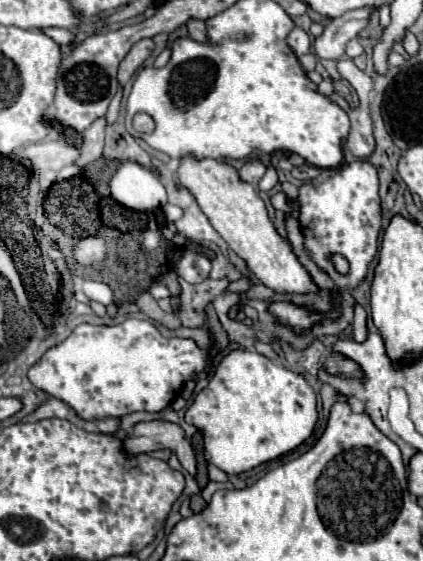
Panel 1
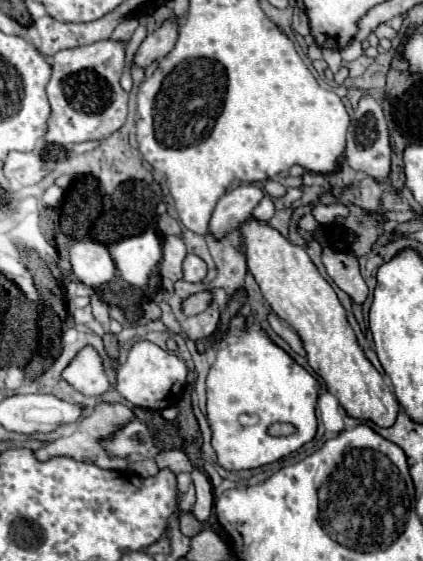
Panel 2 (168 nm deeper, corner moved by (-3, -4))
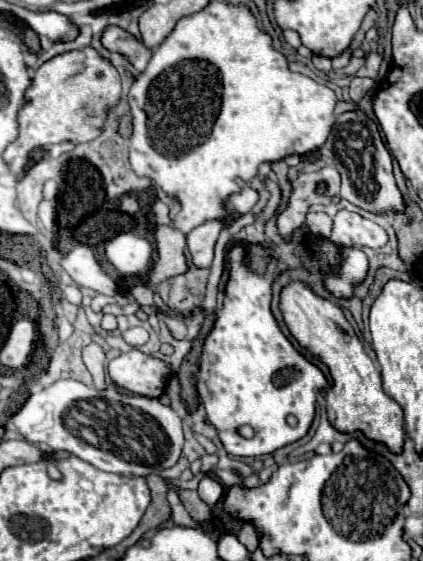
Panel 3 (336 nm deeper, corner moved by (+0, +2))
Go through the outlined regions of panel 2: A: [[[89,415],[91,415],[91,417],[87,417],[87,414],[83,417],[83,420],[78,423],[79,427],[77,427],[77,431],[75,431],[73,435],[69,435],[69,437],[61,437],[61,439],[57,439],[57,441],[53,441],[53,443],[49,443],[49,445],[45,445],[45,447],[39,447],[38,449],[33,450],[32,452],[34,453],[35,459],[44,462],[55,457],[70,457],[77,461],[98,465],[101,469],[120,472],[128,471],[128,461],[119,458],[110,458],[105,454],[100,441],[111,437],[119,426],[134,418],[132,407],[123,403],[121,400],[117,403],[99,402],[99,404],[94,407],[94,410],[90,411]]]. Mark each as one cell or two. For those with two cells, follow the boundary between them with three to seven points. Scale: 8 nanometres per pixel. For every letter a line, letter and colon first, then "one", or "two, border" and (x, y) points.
A: one

